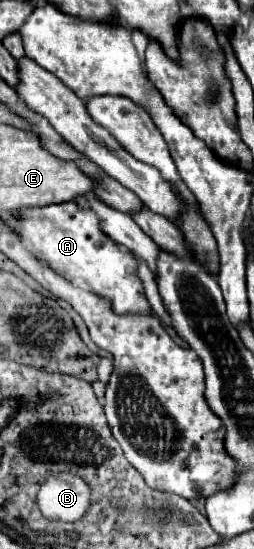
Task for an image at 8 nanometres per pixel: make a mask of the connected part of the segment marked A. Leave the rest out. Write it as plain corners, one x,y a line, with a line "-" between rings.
72,201
32,207
18,219
16,233
68,281
86,283
94,293
112,299
112,309
116,309
118,315
152,315
140,279
128,273
128,267
136,267
136,255
132,251
120,251
116,243
104,239
104,235
100,235
100,223
96,223
96,215
92,215
92,211
78,211

